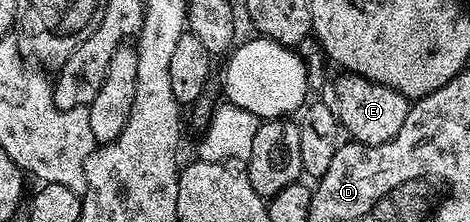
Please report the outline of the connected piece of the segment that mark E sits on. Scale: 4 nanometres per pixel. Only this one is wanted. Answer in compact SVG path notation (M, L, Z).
M343 72L343 77L334 85L334 101L332 108L338 115L339 126L347 138L359 145L383 145L396 135L400 135L400 127L404 127L404 119L408 119L411 102L388 85L381 85L358 73Z

